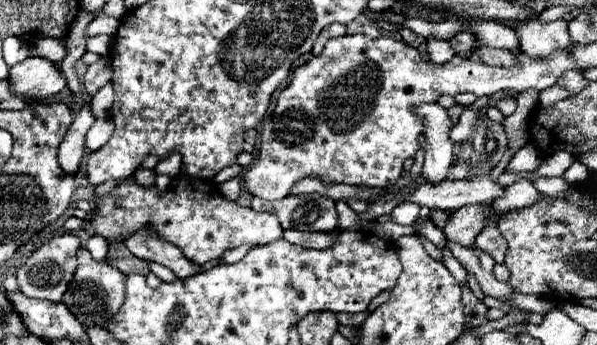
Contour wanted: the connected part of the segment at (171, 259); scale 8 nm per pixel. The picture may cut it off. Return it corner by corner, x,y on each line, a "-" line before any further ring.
142,231
136,233
132,237
128,237
126,247
130,249
132,255
136,255
138,259
144,261
156,261
164,267
168,267
170,271
174,271
174,275
178,279
186,279
192,277
194,273
200,271
200,267
196,263
190,263
190,259
186,259
182,255
182,251
178,251
178,247
170,245
168,241
158,239
154,233
150,231

